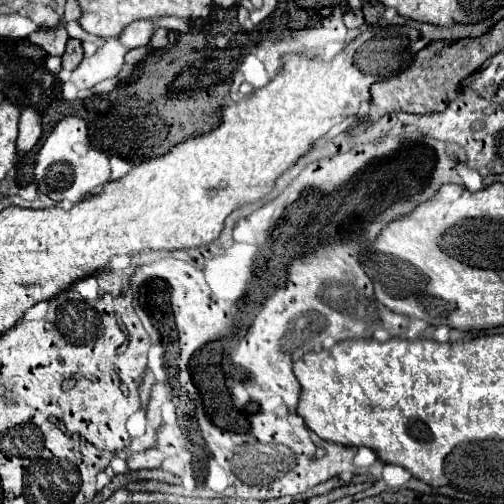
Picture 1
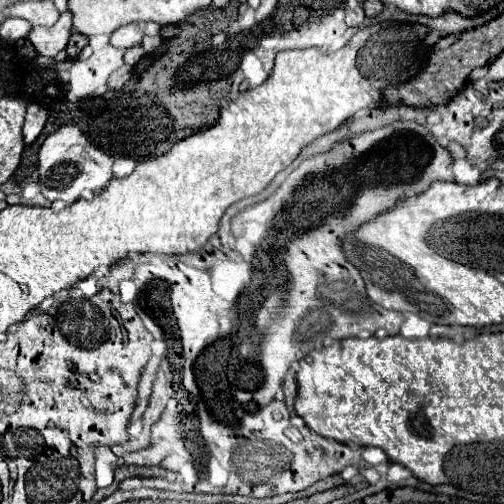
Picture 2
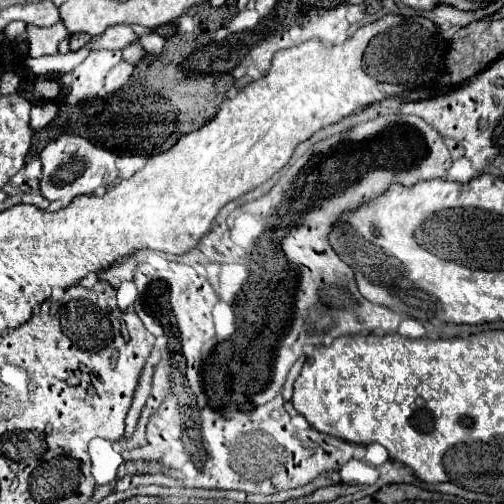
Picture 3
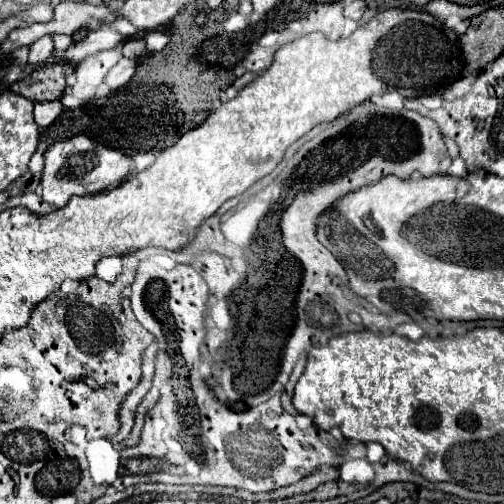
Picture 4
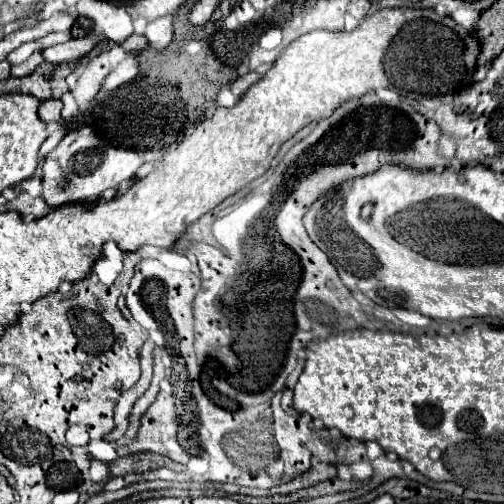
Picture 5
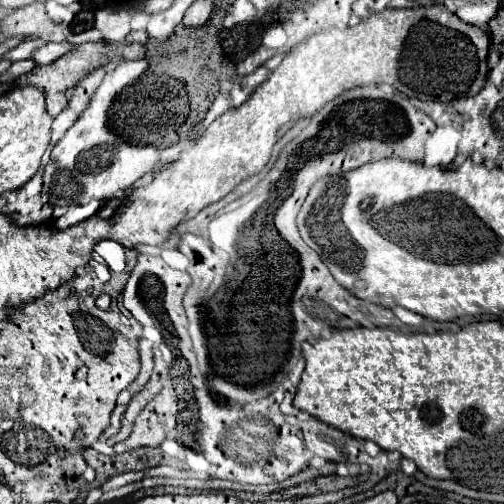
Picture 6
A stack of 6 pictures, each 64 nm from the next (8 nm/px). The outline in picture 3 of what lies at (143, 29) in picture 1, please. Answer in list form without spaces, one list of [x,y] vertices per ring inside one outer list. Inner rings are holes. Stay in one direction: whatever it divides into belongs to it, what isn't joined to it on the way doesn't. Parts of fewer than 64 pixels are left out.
[[[112,26],[100,36],[102,48],[112,48],[112,50],[122,50],[136,40],[138,40],[138,36],[130,26]]]

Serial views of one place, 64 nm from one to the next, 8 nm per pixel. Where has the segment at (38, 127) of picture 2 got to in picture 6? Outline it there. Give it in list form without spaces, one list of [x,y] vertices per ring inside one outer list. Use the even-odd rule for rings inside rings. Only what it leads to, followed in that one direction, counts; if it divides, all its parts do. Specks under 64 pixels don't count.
[[[106,42],[80,44],[70,54],[58,58],[54,64],[36,66],[30,74],[20,78],[20,84],[22,86],[38,86],[38,88],[42,88],[44,94],[46,94],[46,111],[50,116],[58,116],[64,110],[64,106],[66,106],[66,96],[64,96],[66,90],[70,86],[74,86],[78,80],[82,80],[94,68],[106,64],[112,54],[118,54],[124,60],[136,60],[136,58],[144,58],[144,46],[142,44],[106,44]]]

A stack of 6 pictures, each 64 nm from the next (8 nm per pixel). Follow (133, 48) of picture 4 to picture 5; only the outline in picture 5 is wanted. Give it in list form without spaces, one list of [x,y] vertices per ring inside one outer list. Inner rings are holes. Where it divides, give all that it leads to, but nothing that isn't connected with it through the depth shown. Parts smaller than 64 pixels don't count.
[[[132,34],[132,36],[122,44],[122,48],[124,48],[128,54],[138,54],[138,52],[142,52],[146,46],[148,46],[148,40],[146,40],[144,36],[138,36],[138,34]]]

